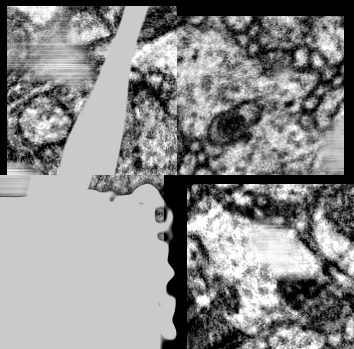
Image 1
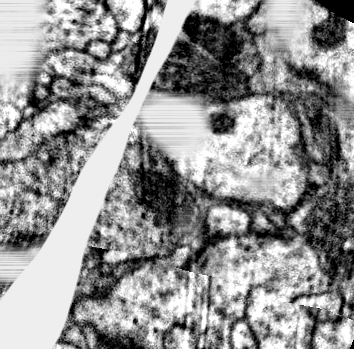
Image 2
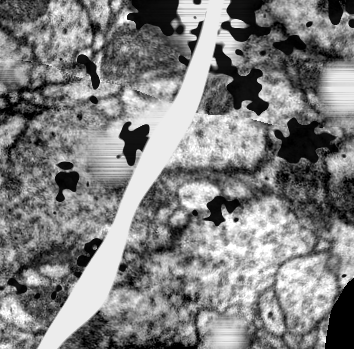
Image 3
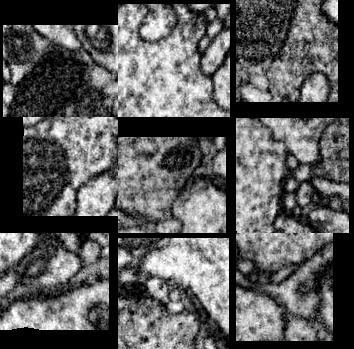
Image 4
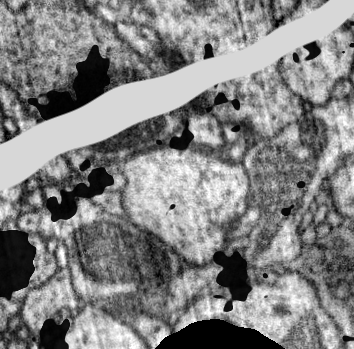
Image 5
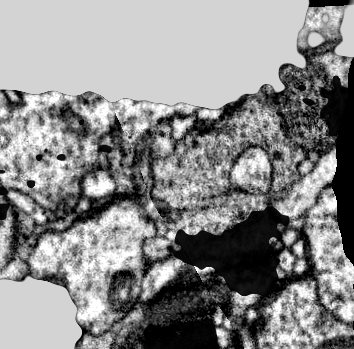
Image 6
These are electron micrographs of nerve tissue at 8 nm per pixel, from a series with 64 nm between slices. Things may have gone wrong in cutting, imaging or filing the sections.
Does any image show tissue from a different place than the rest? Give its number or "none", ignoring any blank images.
none

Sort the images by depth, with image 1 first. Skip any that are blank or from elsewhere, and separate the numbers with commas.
1, 6, 4, 3, 2, 5

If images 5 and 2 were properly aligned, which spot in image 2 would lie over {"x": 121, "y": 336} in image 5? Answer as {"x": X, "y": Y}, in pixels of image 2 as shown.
{"x": 223, "y": 9}

